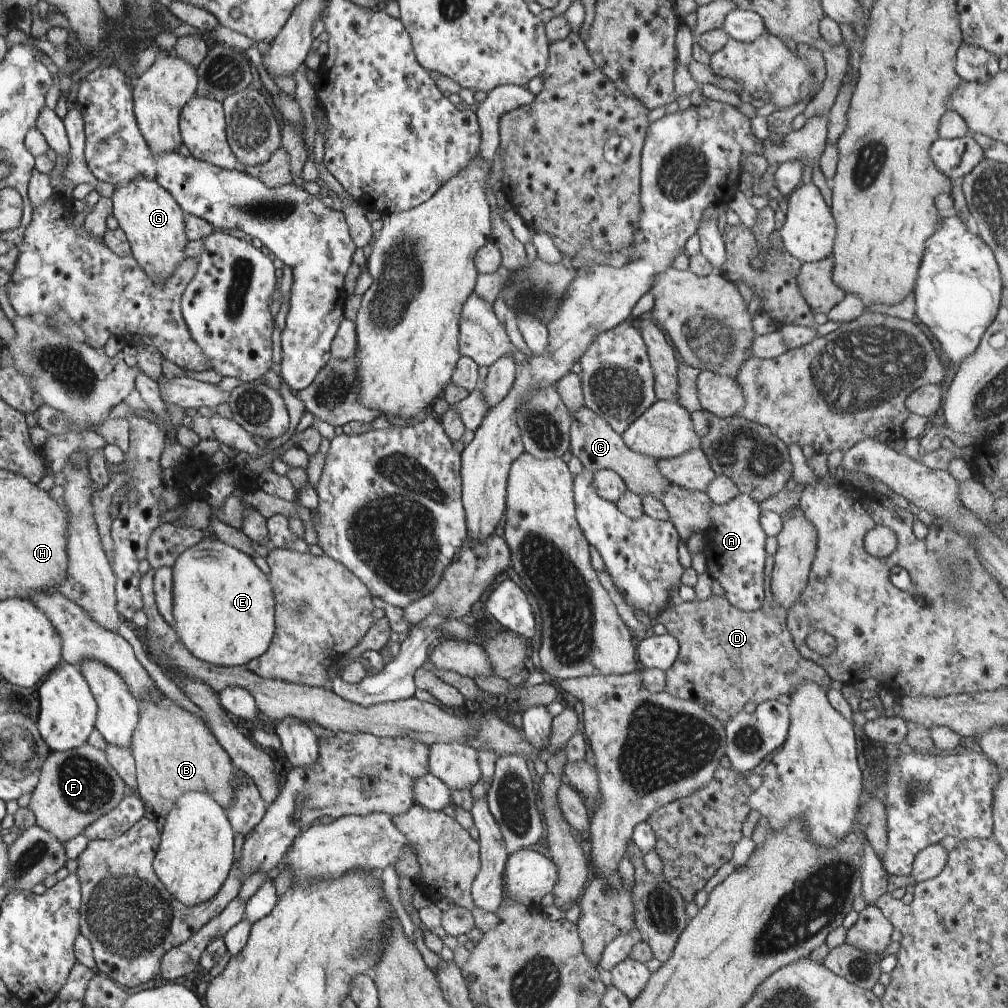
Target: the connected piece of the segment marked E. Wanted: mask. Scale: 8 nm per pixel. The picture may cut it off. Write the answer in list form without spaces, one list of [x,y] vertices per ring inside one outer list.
[[[203,539],[180,554],[172,566],[172,616],[174,632],[188,648],[192,656],[220,667],[242,667],[250,660],[264,655],[275,637],[274,626],[275,592],[266,574],[254,564],[248,554],[244,554],[223,539]]]

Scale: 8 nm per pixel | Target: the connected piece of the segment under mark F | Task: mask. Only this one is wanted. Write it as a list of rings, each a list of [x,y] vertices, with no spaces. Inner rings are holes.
[[[88,743],[67,752],[51,751],[48,754],[39,775],[39,784],[32,792],[29,808],[34,812],[36,825],[46,830],[53,838],[63,845],[82,835],[84,828],[90,826],[104,814],[108,814],[120,805],[124,799],[124,781],[116,770],[108,763],[107,754]]]

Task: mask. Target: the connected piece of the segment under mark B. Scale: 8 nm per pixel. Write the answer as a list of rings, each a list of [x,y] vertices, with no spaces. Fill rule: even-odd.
[[[163,693],[146,694],[139,701],[139,724],[132,734],[129,751],[136,766],[136,794],[152,806],[158,816],[166,816],[176,800],[186,792],[206,792],[223,808],[234,802],[234,770],[231,756],[196,714],[184,710]]]

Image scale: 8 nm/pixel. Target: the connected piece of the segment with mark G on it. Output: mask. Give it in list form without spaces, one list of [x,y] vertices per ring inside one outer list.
[[[136,176],[128,184],[120,184],[111,200],[114,218],[130,242],[131,255],[144,272],[162,286],[172,272],[187,260],[184,254],[188,245],[187,234],[184,234],[184,212],[166,188],[144,176]]]

